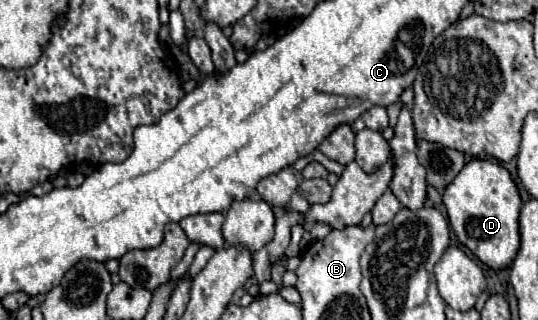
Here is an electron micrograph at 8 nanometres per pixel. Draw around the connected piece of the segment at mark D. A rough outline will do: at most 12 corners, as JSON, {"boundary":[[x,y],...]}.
{"boundary":[[471,160],[445,188],[457,240],[493,270],[519,250],[511,174]]}

